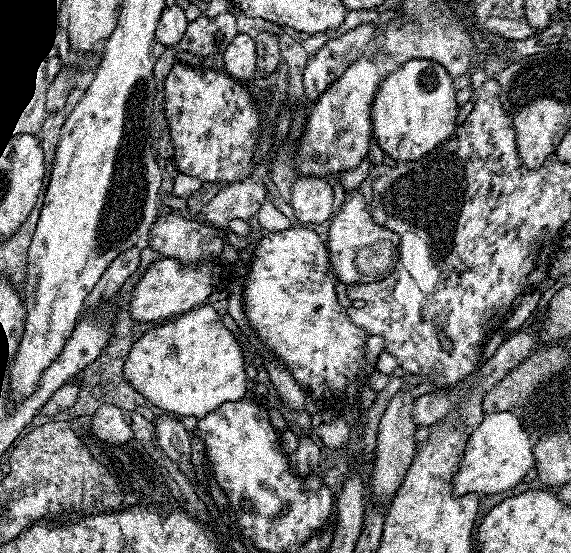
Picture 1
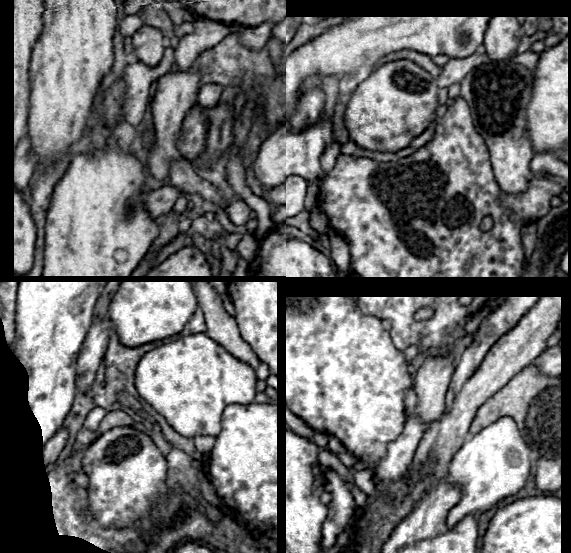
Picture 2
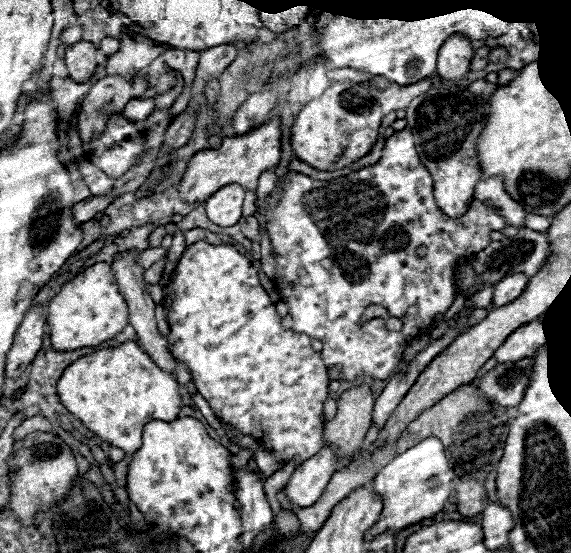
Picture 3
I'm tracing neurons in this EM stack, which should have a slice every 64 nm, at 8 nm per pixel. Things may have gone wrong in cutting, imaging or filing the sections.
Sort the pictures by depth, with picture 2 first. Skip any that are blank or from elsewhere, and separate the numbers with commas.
2, 3, 1

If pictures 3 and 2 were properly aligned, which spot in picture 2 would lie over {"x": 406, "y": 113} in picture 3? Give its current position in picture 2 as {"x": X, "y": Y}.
{"x": 460, "y": 87}

